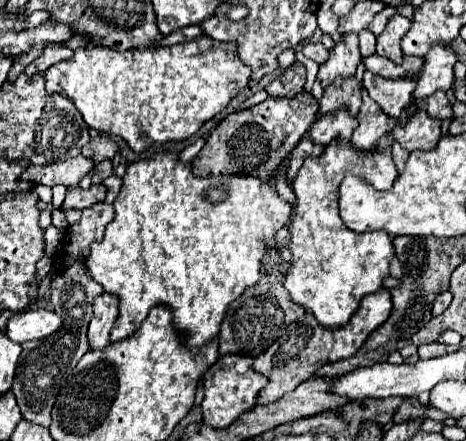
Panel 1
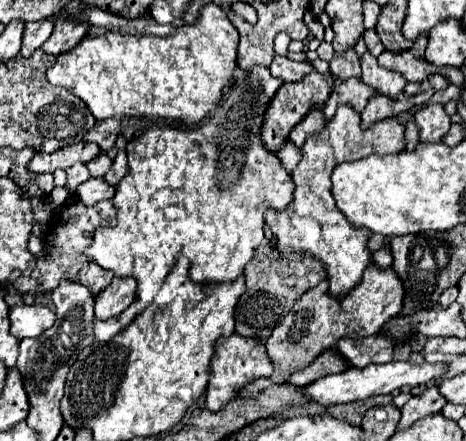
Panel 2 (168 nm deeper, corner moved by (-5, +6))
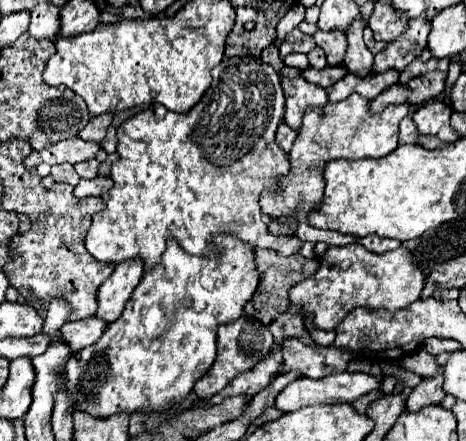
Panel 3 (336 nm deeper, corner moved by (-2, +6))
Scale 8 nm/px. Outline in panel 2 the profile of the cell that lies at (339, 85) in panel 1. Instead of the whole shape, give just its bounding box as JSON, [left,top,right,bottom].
[331,50,361,80]

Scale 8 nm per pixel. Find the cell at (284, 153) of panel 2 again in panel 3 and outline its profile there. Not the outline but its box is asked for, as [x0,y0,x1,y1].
[276,124,296,152]

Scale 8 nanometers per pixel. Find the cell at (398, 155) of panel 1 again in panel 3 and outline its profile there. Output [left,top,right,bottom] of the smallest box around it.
[400,114,418,144]

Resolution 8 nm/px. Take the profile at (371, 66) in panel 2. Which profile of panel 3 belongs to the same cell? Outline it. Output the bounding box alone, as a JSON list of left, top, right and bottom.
[344,16,374,76]

